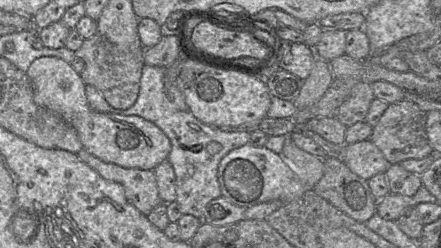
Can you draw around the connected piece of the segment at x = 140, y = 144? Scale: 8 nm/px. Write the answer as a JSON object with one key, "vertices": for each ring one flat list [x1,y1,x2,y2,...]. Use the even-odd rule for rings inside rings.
{"vertices":[[42,56,31,63,26,74,33,86,35,102,60,115,77,132,82,148,101,161,123,168,153,170,168,159,170,139,154,123,135,115,92,110,87,101,85,83,66,61,58,57]]}

